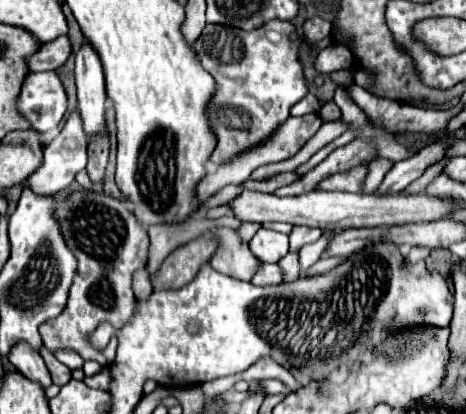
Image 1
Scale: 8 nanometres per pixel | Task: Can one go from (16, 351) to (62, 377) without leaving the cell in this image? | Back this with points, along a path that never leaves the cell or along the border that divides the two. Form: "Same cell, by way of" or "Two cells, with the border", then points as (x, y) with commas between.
Two cells, with the border (39, 351), (40, 355), (42, 355), (42, 357), (44, 358), (48, 371), (50, 372), (53, 384)

